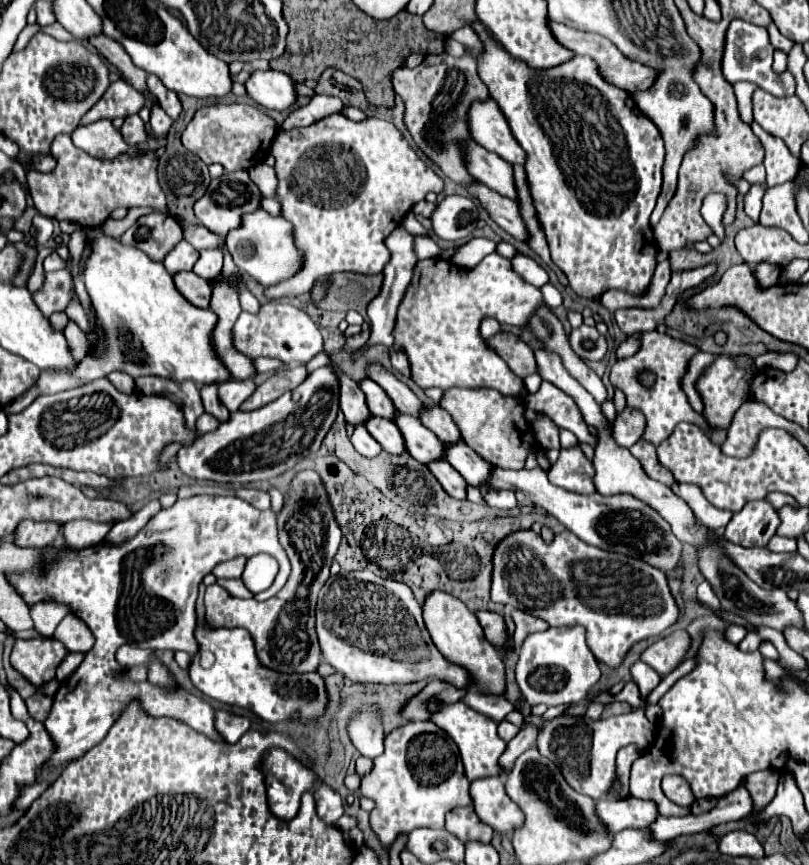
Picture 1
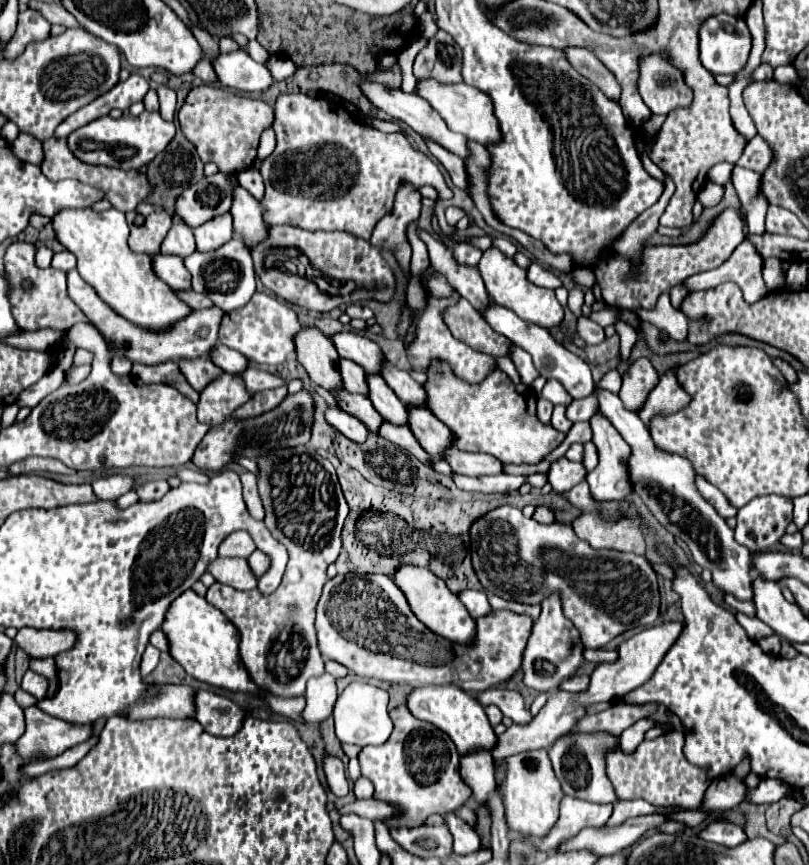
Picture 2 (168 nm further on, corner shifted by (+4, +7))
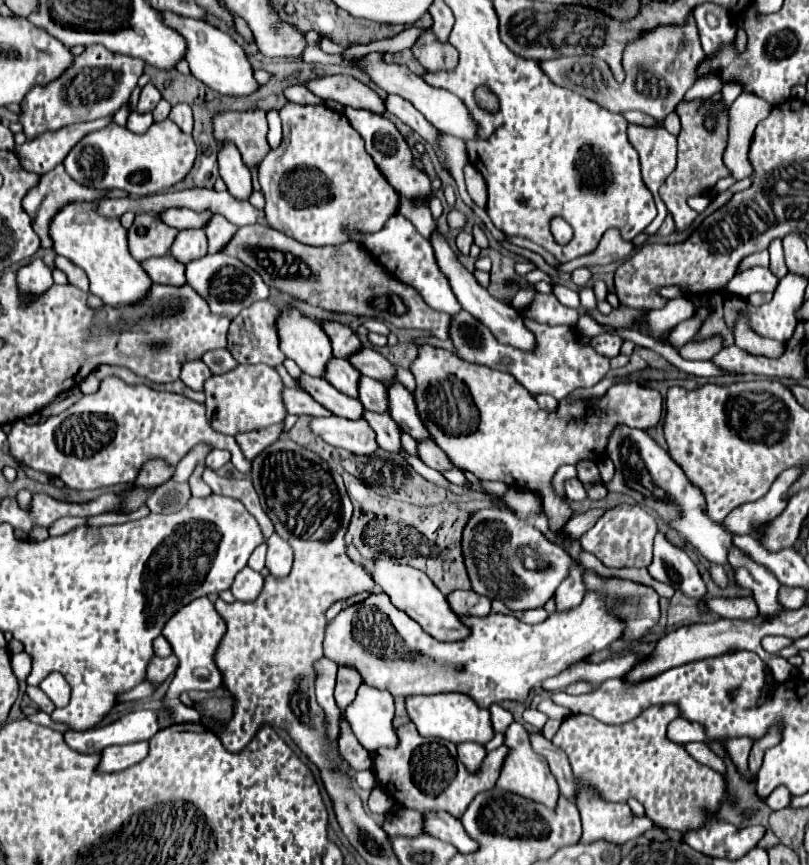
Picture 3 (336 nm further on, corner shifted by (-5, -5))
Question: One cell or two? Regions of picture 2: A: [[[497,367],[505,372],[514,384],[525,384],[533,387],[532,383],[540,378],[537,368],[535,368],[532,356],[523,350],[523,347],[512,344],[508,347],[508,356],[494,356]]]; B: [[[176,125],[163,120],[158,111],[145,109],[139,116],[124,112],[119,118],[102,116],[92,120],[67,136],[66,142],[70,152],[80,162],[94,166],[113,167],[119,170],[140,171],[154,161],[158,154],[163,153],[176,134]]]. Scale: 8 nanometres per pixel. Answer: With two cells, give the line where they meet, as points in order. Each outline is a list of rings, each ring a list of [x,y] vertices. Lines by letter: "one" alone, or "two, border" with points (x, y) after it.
A: two, border (507, 357), (512, 361), (521, 383)
B: one

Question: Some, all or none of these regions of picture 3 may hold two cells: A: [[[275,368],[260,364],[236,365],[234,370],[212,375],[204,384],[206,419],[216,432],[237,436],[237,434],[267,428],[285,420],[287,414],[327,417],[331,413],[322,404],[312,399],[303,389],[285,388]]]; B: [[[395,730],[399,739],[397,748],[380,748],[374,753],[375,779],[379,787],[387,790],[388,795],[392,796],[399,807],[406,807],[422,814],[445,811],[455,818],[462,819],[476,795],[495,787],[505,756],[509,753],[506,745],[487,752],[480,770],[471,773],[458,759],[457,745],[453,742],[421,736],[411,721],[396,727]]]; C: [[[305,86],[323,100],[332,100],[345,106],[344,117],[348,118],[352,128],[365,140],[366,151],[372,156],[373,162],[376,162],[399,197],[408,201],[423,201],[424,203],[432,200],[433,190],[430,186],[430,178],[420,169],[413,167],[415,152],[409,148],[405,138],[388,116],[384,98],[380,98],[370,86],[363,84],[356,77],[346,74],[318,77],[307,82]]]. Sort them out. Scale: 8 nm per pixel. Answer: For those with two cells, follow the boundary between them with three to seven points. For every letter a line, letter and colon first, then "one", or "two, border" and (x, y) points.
A: two, border (284, 386), (280, 396), (287, 413)
B: one
C: two, border (345, 106), (370, 109), (375, 113), (387, 116)

